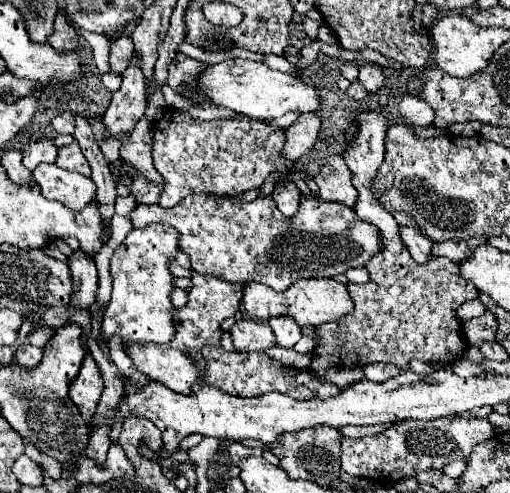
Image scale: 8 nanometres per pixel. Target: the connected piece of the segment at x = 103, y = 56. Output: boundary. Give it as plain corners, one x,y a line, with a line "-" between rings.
73,25
73,27
75,27
75,31
79,33
79,37
83,37
85,41
89,41
89,45
91,45
95,57
97,57
97,59
95,59
95,65
97,65
99,73
101,73
101,75
111,73
111,69
109,69
109,45
111,45
111,41
109,41
105,35
95,35
95,33
81,31
77,25

